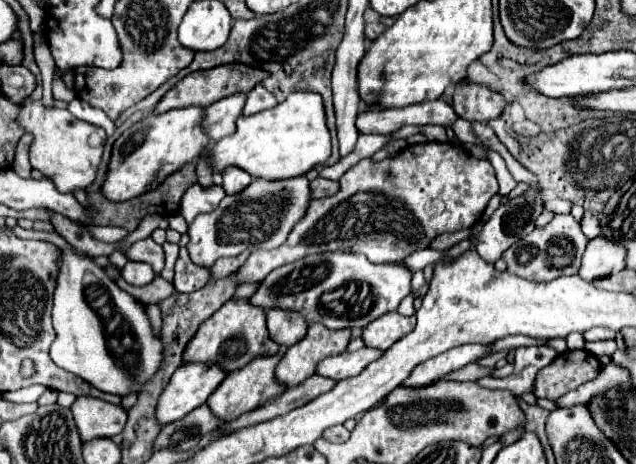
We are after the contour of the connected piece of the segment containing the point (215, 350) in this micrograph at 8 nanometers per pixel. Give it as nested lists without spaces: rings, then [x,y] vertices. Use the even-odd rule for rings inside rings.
[[[229,300],[207,322],[203,322],[203,326],[199,326],[195,338],[191,338],[183,352],[183,362],[215,364],[225,374],[231,374],[247,366],[253,358],[275,356],[277,352],[279,346],[269,340],[263,310],[255,310],[247,300]]]

